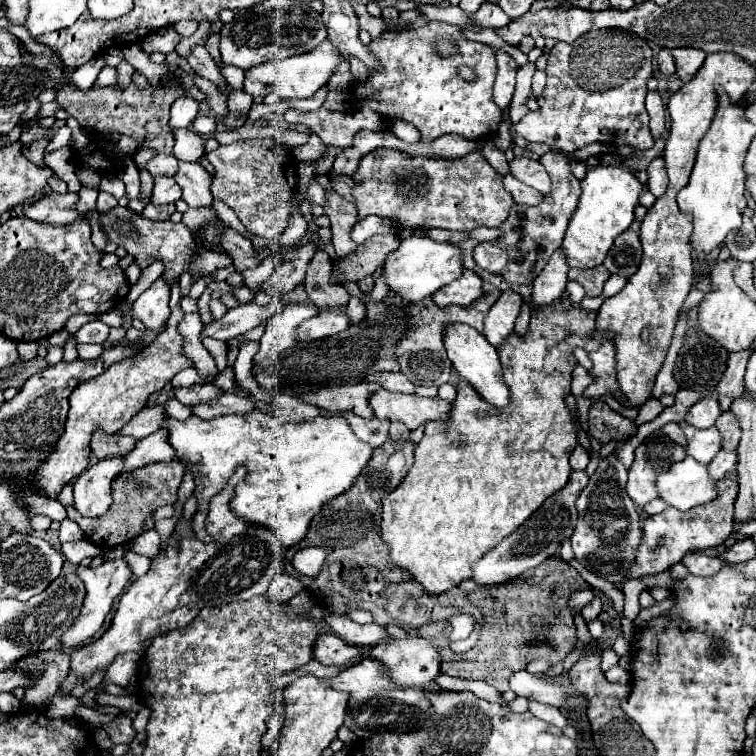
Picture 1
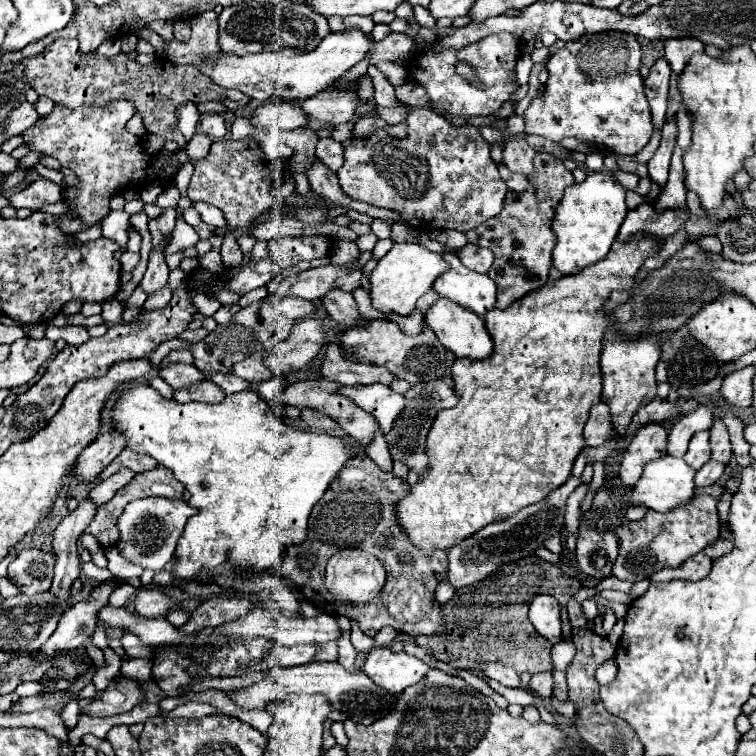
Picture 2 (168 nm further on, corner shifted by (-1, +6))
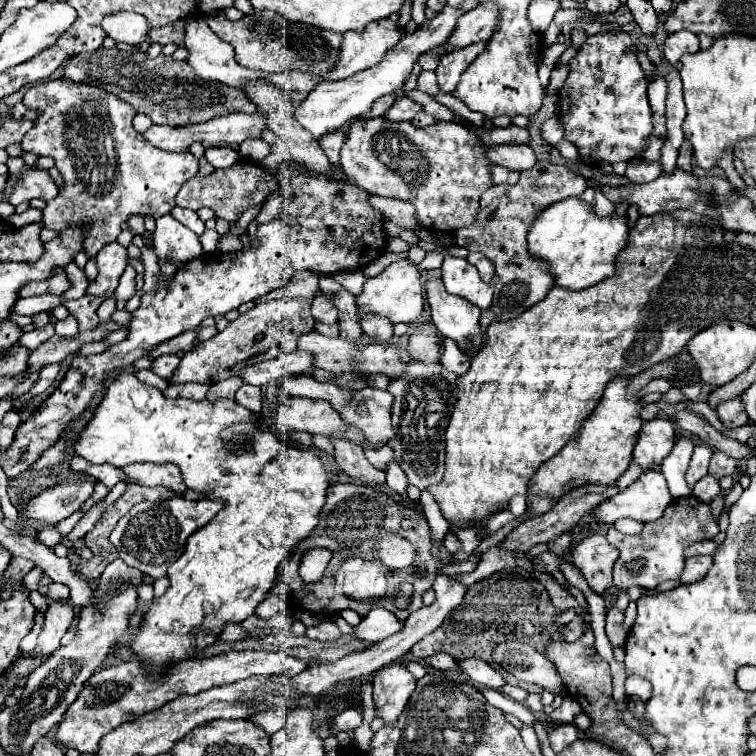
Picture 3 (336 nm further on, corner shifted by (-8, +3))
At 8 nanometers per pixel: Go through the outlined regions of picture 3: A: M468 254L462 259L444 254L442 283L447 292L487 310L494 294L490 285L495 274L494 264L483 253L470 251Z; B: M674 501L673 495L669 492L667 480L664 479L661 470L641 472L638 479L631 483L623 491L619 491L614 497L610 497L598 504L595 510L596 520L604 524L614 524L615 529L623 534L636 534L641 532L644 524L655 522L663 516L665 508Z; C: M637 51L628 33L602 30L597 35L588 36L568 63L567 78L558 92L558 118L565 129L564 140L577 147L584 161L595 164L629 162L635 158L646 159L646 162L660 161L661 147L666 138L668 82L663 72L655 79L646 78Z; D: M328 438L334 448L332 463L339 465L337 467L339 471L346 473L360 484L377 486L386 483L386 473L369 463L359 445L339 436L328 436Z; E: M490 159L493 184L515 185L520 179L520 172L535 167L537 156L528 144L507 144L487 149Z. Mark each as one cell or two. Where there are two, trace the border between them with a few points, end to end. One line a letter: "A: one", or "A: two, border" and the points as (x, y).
A: two, border (466, 257), (478, 274), (489, 283)
B: two, border (614, 524), (623, 517), (634, 518), (643, 524)
C: two, border (649, 79), (647, 82), (647, 99), (651, 111), (652, 130), (648, 143), (640, 157)
D: one
E: two, border (492, 165), (506, 166), (519, 172)

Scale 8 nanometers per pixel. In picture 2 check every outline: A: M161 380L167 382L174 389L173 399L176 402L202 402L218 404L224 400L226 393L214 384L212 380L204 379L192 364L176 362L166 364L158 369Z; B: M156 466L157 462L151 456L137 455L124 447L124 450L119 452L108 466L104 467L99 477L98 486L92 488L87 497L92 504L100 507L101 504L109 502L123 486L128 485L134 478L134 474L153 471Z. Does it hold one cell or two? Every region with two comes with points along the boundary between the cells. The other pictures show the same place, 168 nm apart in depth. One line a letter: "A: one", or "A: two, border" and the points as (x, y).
A: two, border (204, 379), (185, 387), (174, 389)
B: two, border (134, 473), (127, 468), (123, 468), (99, 481)

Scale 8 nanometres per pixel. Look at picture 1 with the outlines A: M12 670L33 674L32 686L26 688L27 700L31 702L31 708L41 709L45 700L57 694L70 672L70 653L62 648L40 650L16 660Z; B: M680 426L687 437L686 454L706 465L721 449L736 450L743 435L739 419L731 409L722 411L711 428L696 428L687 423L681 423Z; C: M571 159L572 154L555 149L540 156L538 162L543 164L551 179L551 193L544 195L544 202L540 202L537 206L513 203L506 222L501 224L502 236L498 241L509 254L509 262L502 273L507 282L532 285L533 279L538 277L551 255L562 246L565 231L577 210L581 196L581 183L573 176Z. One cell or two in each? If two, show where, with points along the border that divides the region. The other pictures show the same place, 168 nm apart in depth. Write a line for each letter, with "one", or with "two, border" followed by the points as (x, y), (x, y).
A: one
B: two, border (714, 424), (721, 434), (722, 448)
C: one

